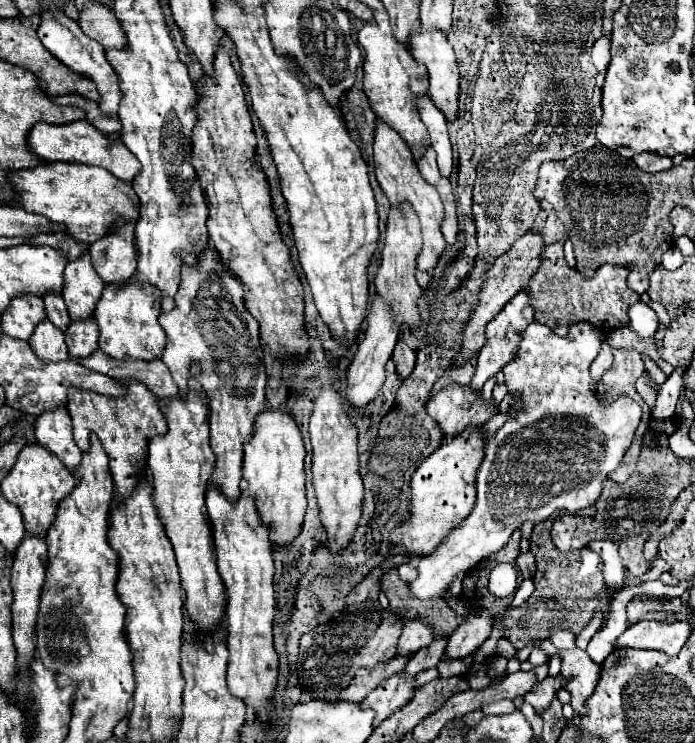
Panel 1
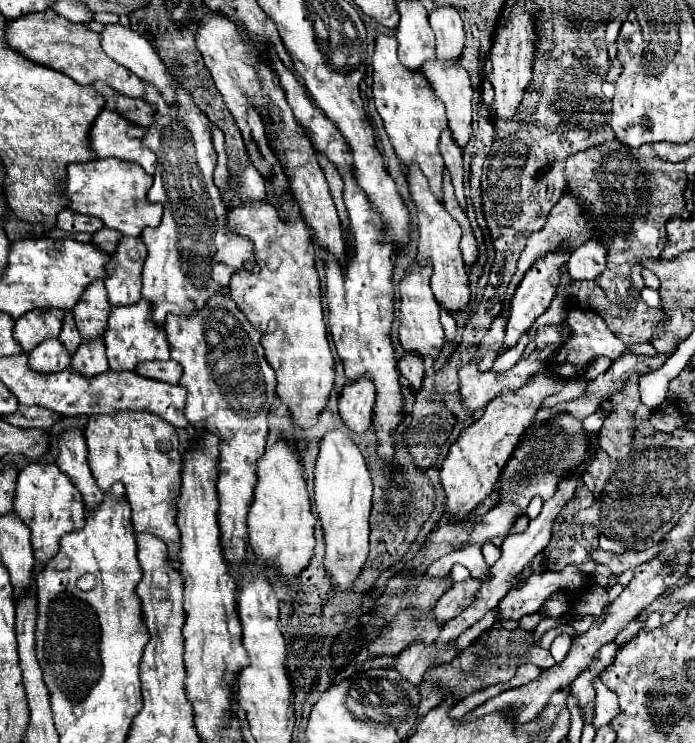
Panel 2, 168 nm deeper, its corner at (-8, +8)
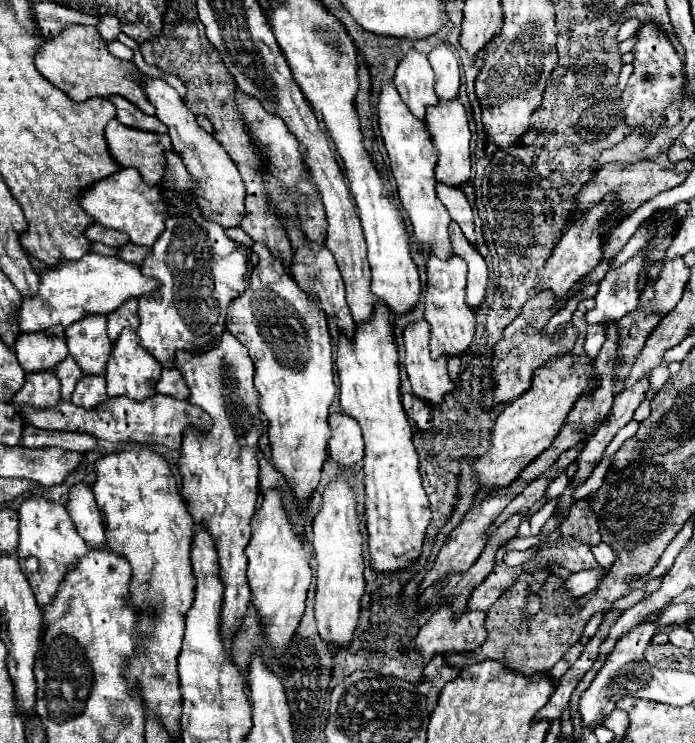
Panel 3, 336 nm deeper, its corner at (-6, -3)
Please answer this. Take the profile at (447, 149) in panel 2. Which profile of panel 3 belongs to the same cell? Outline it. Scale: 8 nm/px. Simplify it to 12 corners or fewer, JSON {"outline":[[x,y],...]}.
{"outline":[[436,182],[436,192],[464,236],[476,244],[472,208],[460,186]]}

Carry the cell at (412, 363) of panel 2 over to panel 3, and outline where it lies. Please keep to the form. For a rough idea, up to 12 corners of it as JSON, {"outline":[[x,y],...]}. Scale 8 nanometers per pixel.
{"outline":[[410,392],[402,394],[404,410],[420,430],[432,426],[430,406],[416,400]]}

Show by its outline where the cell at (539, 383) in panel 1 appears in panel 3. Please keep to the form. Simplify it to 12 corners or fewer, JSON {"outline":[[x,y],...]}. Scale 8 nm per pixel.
{"outline":[[602,324],[588,326],[584,352],[594,362],[602,342]]}

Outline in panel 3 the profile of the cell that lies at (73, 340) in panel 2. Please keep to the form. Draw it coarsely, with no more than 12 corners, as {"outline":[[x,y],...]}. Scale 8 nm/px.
{"outline":[[72,356],[56,366],[62,384],[62,398],[70,400],[80,376],[80,366]]}

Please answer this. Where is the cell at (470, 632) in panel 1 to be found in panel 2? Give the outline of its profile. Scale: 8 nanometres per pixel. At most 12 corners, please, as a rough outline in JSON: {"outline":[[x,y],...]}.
{"outline":[[578,567],[532,573],[498,605],[504,619],[536,613],[558,589],[584,583]]}

